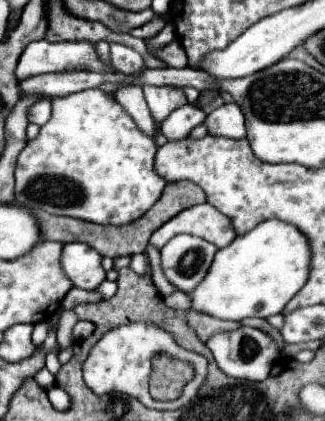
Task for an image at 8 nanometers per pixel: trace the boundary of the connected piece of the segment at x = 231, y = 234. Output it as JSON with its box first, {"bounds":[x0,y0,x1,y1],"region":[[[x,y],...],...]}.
{"bounds":[149,203,235,251],"region":[[[203,203],[203,205],[195,205],[189,207],[185,211],[181,211],[179,215],[175,215],[171,221],[167,221],[163,227],[159,227],[149,243],[161,251],[161,247],[175,235],[179,233],[189,233],[189,235],[197,235],[207,239],[209,243],[215,243],[217,247],[227,247],[235,237],[235,229],[231,225],[231,219],[225,217],[223,213],[219,213],[213,205]]]}

